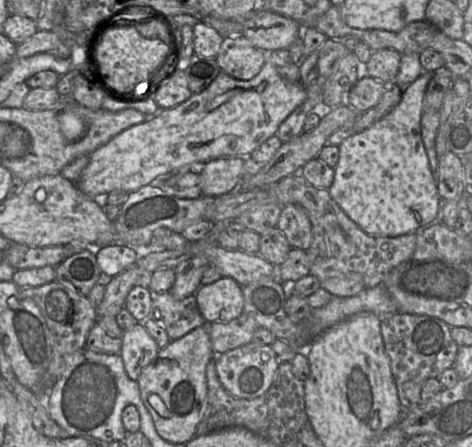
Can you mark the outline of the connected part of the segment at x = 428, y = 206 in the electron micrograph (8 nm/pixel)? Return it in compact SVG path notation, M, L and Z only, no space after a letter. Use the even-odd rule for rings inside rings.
M423 72L405 87L401 101L387 115L338 146L339 161L328 191L347 216L370 236L416 234L436 221L441 198L421 136L424 95L432 76Z

